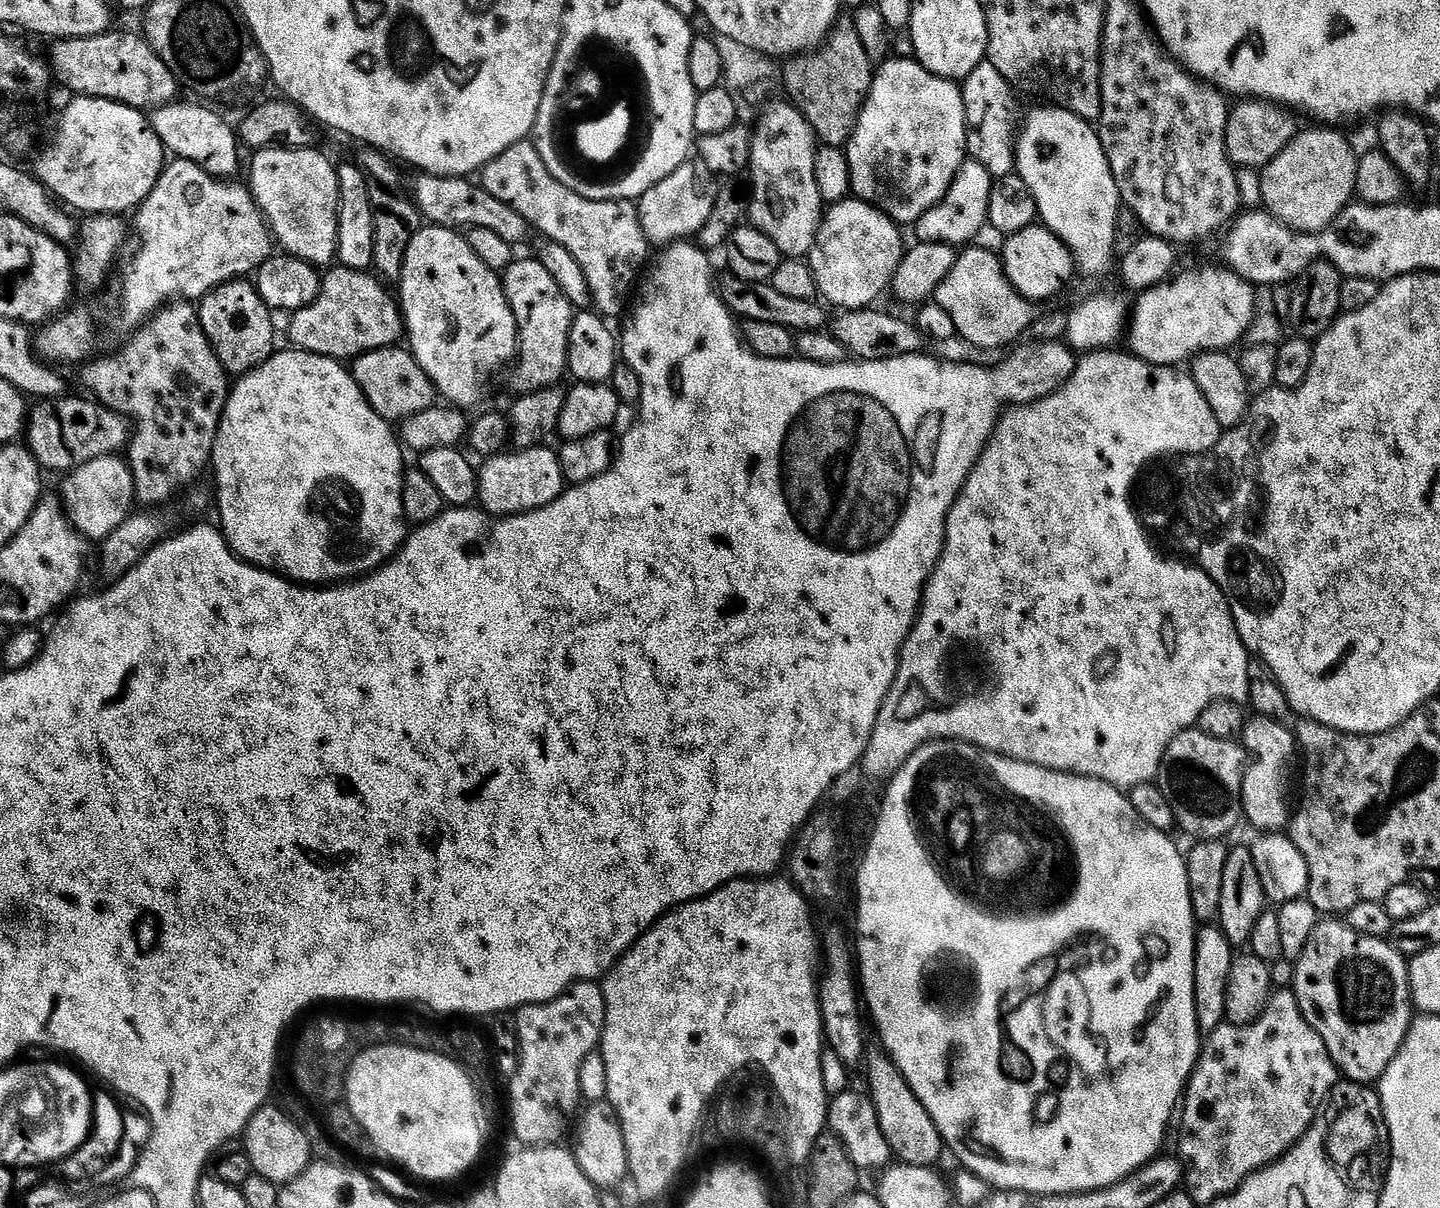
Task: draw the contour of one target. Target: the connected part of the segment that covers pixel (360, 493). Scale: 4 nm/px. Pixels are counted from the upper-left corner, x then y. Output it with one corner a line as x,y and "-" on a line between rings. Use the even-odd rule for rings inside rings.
312,350
287,351
276,352
269,360
261,359
255,366
247,369
237,379
241,380
233,386
232,393
220,412
216,437
212,440
212,450
210,448
210,472
212,468
212,480
216,483
214,516
220,519
218,532
228,551
245,564
252,564
266,572
275,572
289,582
299,582
304,586
324,586
329,582
345,579
344,571
352,564
351,556
366,547
368,532
372,532
372,524
376,524
376,464
372,464
372,452
368,452
368,444
364,444
364,432
360,432
360,428
356,428
352,420
340,420
340,424
344,424
344,432
332,432
332,428
328,428
328,424
336,424
336,420
328,420
328,416
332,416
332,412
344,412
344,408
336,404
332,388
328,388
328,384
324,384
324,376
320,376
320,354

